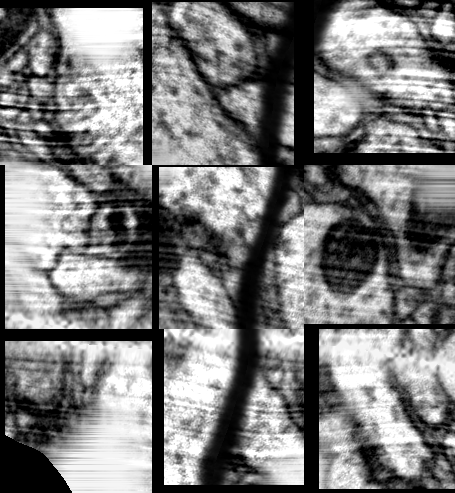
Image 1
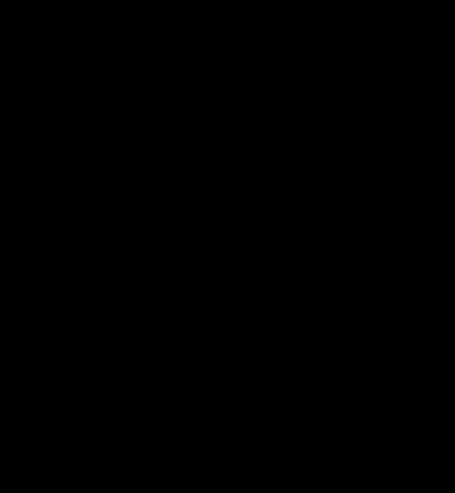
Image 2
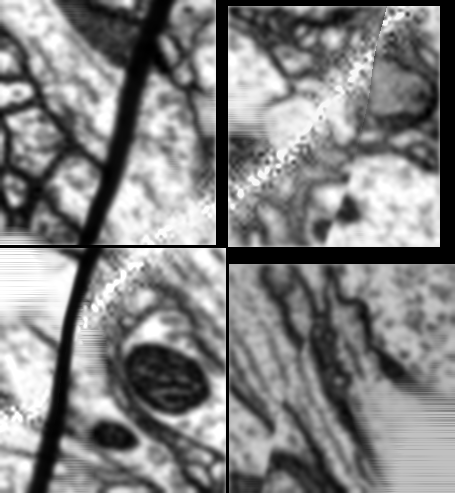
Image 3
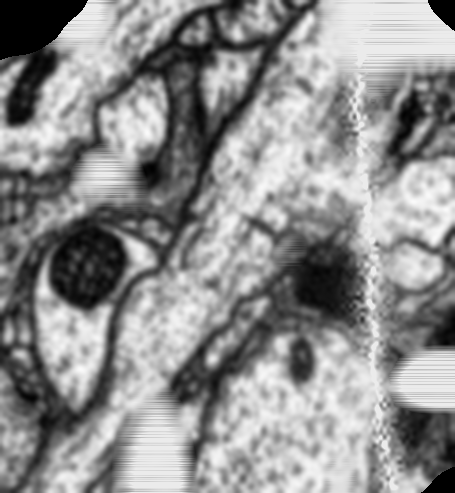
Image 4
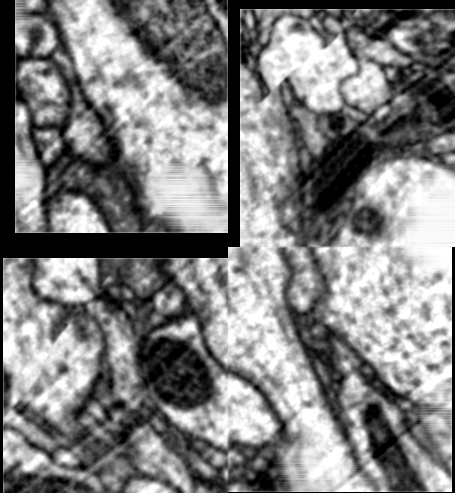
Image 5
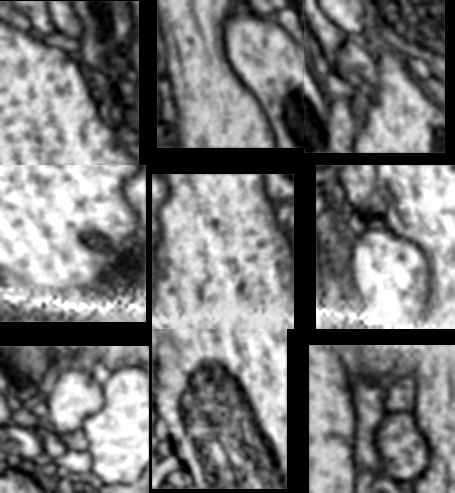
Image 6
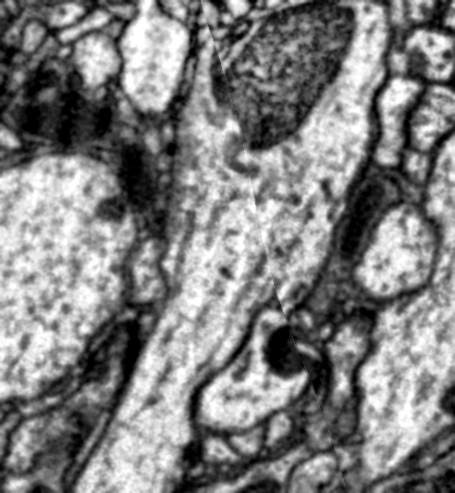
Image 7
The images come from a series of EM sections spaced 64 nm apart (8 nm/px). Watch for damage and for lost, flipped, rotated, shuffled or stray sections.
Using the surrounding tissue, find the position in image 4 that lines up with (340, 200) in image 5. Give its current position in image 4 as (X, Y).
(308, 312)

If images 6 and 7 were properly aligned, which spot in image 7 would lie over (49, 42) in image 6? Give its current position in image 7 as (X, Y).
(25, 402)

